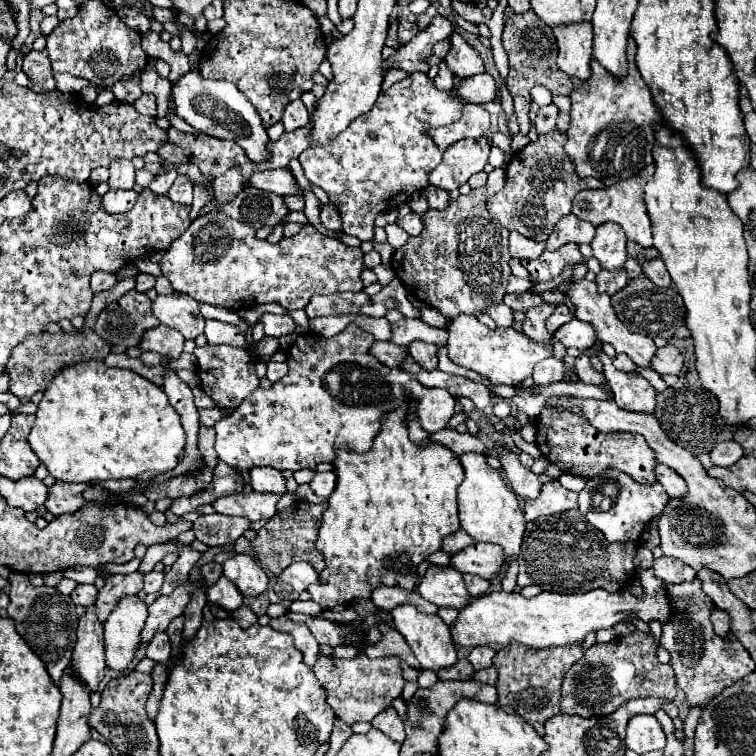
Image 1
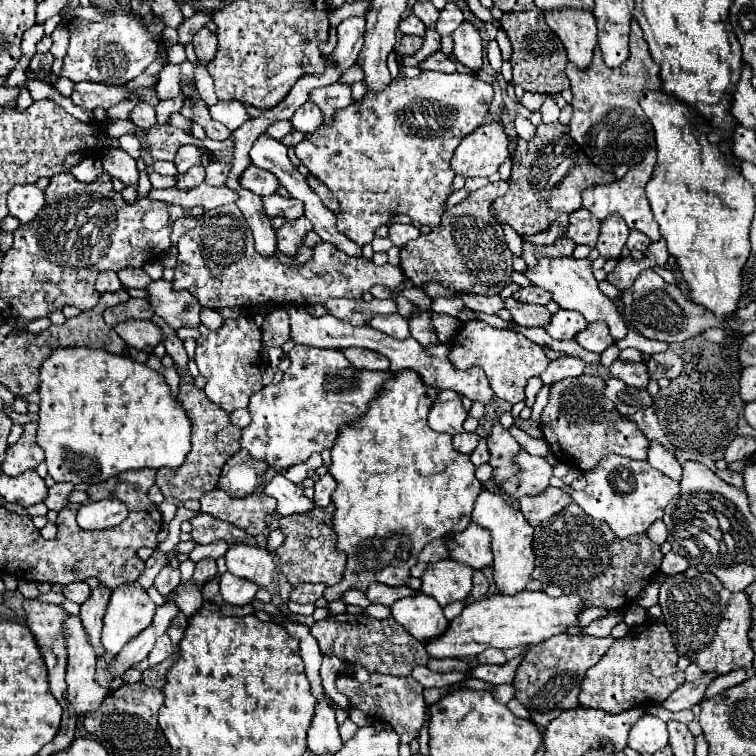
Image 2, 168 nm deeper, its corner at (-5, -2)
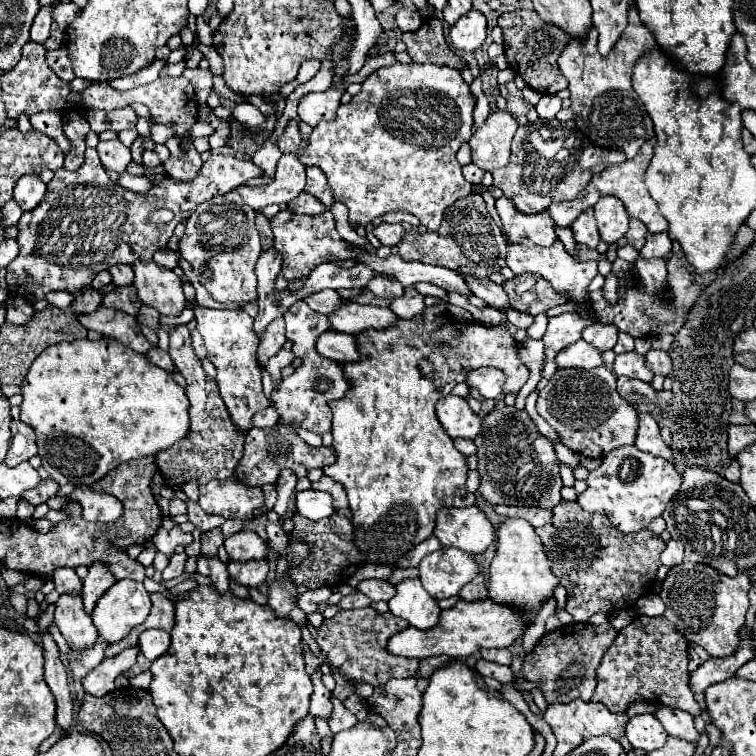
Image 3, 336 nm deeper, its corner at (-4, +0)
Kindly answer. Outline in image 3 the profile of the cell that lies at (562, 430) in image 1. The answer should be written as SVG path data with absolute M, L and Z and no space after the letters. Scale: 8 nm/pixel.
M596 367L596 369L558 369L548 385L538 395L538 413L548 421L548 425L558 433L560 441L572 449L578 455L584 457L604 457L616 447L634 445L634 435L638 433L638 413L632 405L628 405L618 393L616 393L616 375L608 367Z

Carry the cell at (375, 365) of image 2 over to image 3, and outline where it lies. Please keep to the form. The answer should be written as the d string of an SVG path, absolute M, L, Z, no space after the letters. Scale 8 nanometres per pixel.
M328 329L318 337L316 349L322 357L334 359L338 363L356 363L360 359L358 347L354 343L354 335L338 333L334 329Z

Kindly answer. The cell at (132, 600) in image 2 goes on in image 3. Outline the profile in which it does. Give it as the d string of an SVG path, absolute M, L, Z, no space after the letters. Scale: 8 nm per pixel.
M120 579L120 581L116 581L116 583L98 599L98 603L96 603L96 607L94 607L94 613L92 613L92 621L94 621L100 637L102 637L108 645L112 645L112 643L122 641L124 637L128 637L130 631L132 631L136 625L144 623L146 617L148 617L148 613L150 613L150 607L152 607L152 603L150 603L150 593L144 589L142 583L132 581L132 579Z

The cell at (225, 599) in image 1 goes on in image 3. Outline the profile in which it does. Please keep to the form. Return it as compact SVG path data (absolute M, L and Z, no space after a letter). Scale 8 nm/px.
M252 561L252 563L228 563L228 573L230 579L234 579L236 583L248 587L248 589L256 589L268 573L268 561Z

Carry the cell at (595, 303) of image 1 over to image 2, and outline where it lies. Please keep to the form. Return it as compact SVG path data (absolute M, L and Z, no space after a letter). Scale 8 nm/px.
M541 255L537 257L537 265L535 267L529 267L523 275L537 287L553 293L553 301L561 307L561 309L571 309L571 311L579 311L587 323L591 319L603 319L609 329L611 329L611 337L615 341L623 339L627 335L627 327L625 327L625 321L623 317L619 315L615 303L605 297L599 287L597 287L597 281L593 277L593 271L591 271L591 259L573 259L573 257L547 257L547 255Z

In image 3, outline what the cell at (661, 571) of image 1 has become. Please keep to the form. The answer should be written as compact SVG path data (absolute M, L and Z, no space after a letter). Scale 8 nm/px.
M670 539L670 541L666 543L666 549L664 549L662 555L660 555L660 561L662 561L662 565L666 565L666 567L676 567L676 565L680 565L680 563L684 561L684 545L682 545L680 541Z

